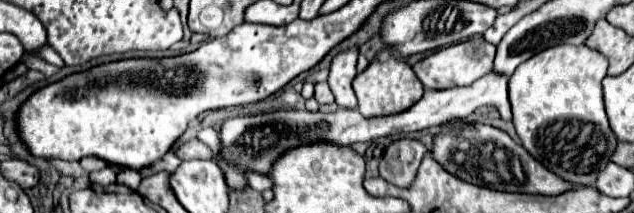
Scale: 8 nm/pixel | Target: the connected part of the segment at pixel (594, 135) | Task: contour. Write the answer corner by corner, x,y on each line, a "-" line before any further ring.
556,45
540,51
532,59
524,61
510,77
508,91
512,103
512,123
524,145
524,149
540,161
546,169
560,175
572,185
594,185
598,173
610,163
618,139
608,125
608,117
602,101
602,79
606,77
608,59
586,45

